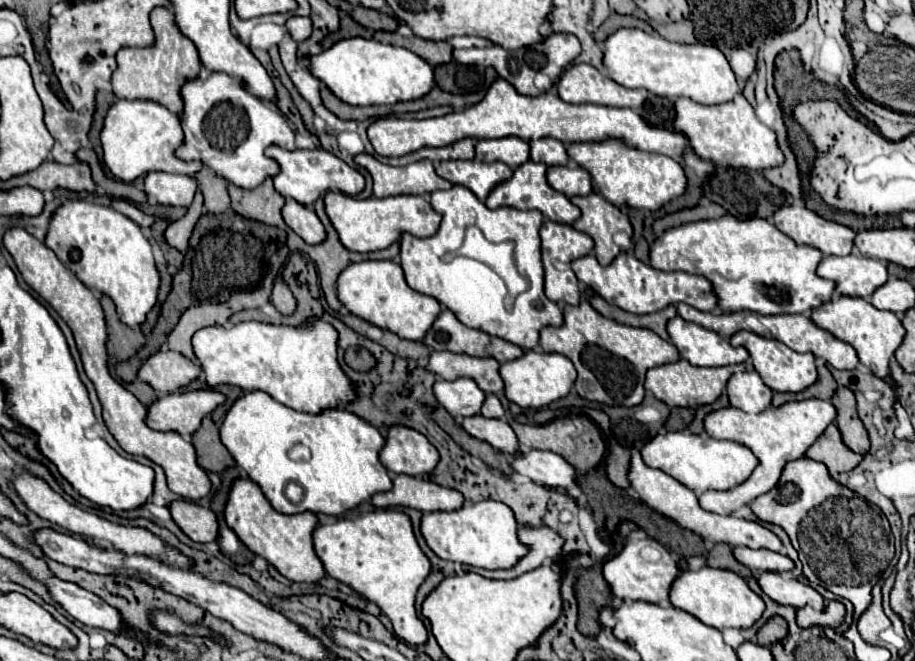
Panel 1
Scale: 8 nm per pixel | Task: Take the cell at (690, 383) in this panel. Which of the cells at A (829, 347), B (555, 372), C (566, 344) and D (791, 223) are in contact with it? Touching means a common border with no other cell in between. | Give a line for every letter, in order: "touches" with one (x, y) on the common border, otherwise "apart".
A: apart
B: apart
C: touches (655, 366)
D: apart

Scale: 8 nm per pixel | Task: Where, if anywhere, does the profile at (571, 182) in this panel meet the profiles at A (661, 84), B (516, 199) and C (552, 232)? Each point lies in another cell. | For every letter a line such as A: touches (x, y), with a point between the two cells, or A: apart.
A: apart
B: touches (552, 187)
C: apart

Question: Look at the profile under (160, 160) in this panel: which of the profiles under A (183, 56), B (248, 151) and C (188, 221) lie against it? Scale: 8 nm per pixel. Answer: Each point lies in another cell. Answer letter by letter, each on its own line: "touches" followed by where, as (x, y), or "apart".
A: touches (148, 100)
B: touches (182, 143)
C: apart

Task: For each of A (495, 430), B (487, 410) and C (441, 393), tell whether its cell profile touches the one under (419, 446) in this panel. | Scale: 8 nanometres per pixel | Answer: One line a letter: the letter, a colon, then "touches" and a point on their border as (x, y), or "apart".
A: apart
B: apart
C: apart

